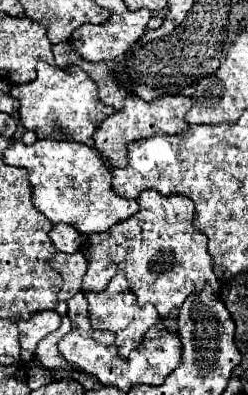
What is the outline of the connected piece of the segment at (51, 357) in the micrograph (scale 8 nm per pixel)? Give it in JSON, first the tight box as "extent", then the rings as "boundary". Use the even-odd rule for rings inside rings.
{"extent":[37,317,71,371],"boundary":[[[63,317],[63,325],[39,341],[37,359],[45,369],[51,369],[51,371],[65,371],[67,369],[67,361],[57,351],[57,341],[63,335],[67,335],[69,331],[71,331],[71,321],[69,321],[69,317]]]}

